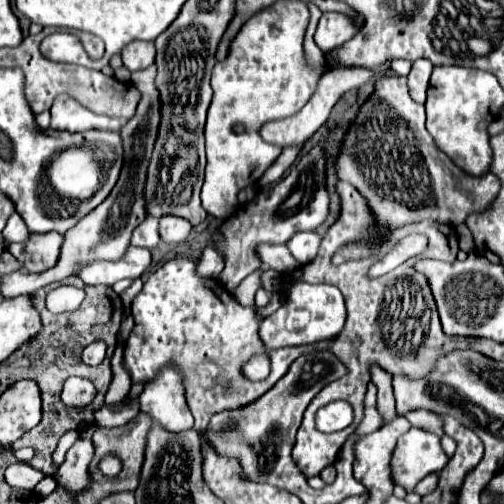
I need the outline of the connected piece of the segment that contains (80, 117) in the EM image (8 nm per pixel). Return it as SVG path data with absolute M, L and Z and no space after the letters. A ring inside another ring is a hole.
M60 95L54 99L50 109L52 123L50 127L56 131L88 131L88 129L104 129L104 131L120 131L122 121L114 117L96 115L84 109L78 101L68 95Z

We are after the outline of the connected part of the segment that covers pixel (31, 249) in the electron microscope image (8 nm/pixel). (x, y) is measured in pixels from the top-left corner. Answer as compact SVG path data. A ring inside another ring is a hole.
M60 233L30 235L24 247L24 267L30 273L40 273L54 267L60 257L60 245L62 245Z

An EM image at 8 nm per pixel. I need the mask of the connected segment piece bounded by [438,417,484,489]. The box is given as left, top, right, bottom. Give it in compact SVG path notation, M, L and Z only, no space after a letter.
M444 417L440 421L442 421L444 433L450 435L452 439L456 439L458 449L456 449L454 457L448 461L448 465L440 471L438 481L444 481L444 485L448 485L448 489L462 489L464 477L482 461L484 445L476 437L476 433L472 433L472 429L460 425L460 421L454 421L448 417Z

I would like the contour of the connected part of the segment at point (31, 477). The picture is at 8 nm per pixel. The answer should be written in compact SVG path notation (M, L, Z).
M12 463L6 469L6 481L16 489L32 491L37 483L44 477L44 473L34 471L28 463Z

